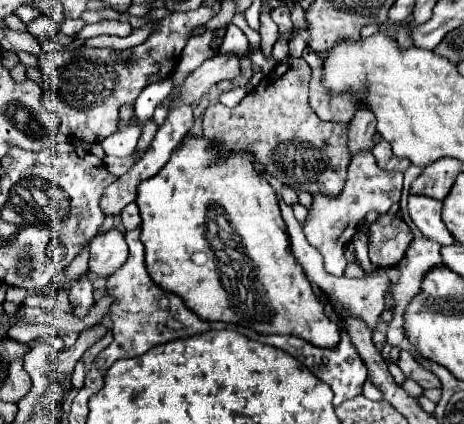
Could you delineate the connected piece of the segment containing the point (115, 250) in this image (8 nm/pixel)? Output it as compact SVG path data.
M112 229L106 235L92 239L88 267L94 275L110 277L126 263L126 259L128 259L128 247L120 231Z

